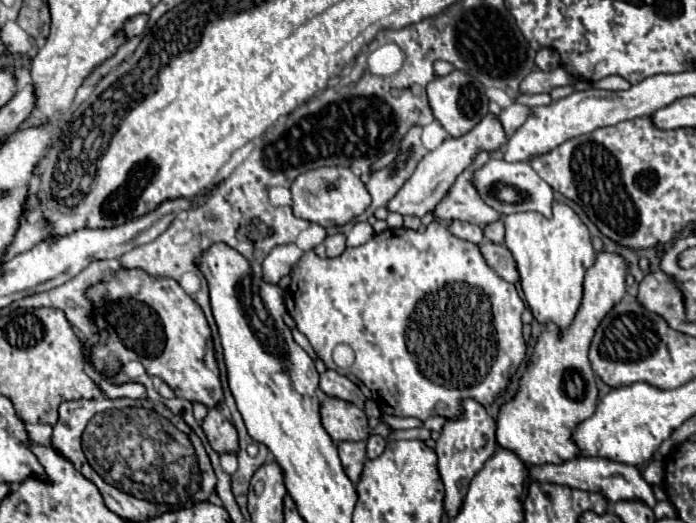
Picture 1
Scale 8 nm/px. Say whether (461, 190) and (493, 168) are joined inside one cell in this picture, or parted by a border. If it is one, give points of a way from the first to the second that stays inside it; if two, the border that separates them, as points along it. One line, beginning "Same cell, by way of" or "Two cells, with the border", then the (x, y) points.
Two cells, with the border (494, 155), (485, 164), (480, 165), (480, 168), (475, 170), (472, 183), (475, 185), (483, 202), (494, 208), (501, 218)

